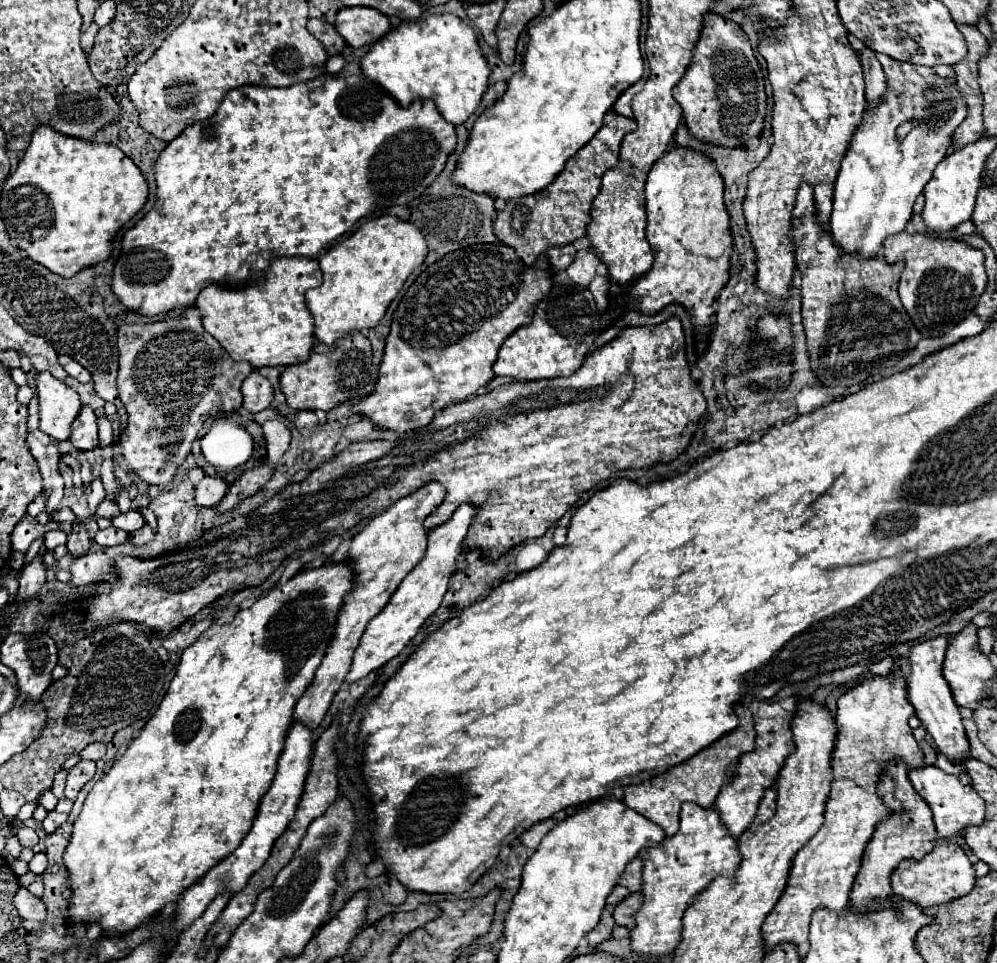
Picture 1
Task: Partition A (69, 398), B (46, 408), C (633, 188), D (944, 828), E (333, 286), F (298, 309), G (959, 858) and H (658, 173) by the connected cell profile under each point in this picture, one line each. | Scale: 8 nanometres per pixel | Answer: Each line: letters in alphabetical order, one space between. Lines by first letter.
A B
C
D
E
F
G
H

